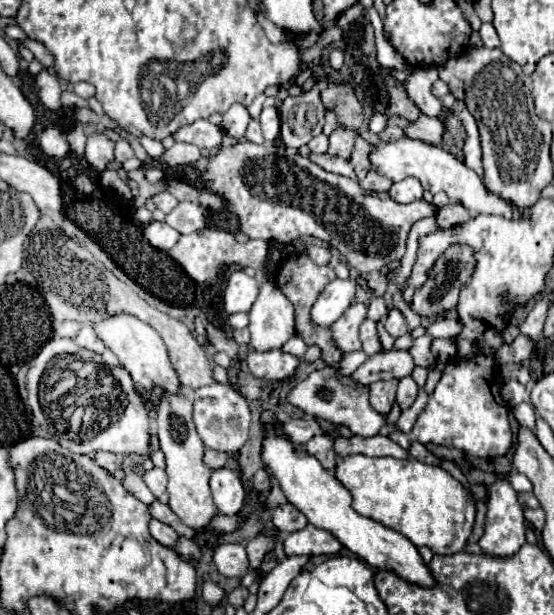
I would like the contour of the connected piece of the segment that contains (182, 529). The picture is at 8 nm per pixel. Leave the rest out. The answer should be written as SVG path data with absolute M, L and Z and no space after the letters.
M153 501L151 505L149 505L149 511L151 511L151 517L155 517L155 519L159 519L161 523L167 523L169 527L173 527L179 535L183 535L183 537L195 537L195 533L197 531L191 531L191 527L187 527L173 511L171 511L171 507L169 505L163 505L163 503L159 503L159 501Z

